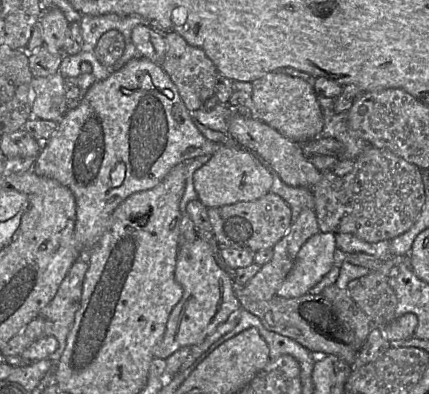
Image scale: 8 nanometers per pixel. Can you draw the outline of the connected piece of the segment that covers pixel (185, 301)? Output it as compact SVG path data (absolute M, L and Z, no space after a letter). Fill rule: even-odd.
M199 237L179 246L175 279L183 288L183 296L172 309L165 334L154 348L154 357L161 359L167 359L182 347L201 344L218 325L241 308L234 292L234 273L232 276L218 265L211 246Z

